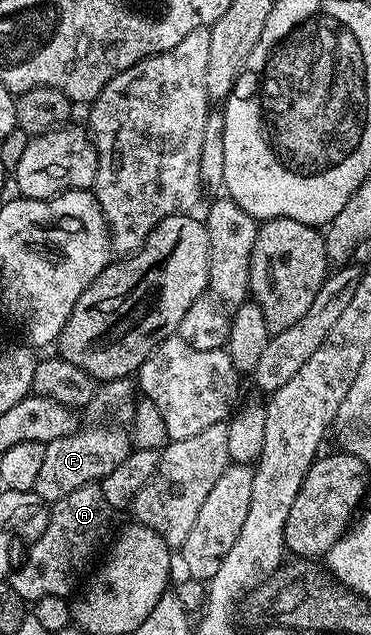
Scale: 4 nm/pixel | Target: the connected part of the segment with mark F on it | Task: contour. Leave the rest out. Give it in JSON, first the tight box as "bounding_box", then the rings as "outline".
{"bounding_box":[33,378,136,505],"outline":[[[129,378],[111,379],[95,390],[81,412],[80,426],[46,444],[44,462],[33,489],[43,503],[53,505],[76,489],[97,484],[130,455],[135,408],[136,387]]]}

